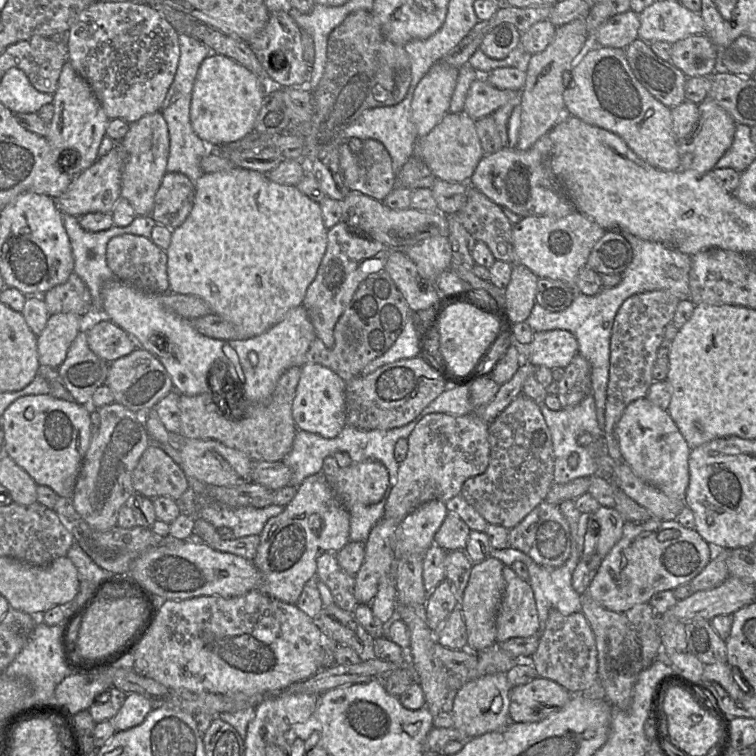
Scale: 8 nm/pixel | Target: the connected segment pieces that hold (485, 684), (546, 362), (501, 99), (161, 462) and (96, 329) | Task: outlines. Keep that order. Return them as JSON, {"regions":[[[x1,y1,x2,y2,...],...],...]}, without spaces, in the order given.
{"regions":[[[494,673,467,681,460,689,457,690,454,698,451,715,456,729,464,733,467,739,478,737,487,732,501,730,511,720,509,716,510,706,510,685,506,673]],[[549,330,534,332,533,340,521,346,522,361,550,369,565,368,579,354,576,337,568,330]],[[484,76,475,80,467,93,464,112,477,121,492,115,509,102,519,101,521,91,500,90,489,84]],[[149,445,140,457,132,472,132,484,136,493,150,499,166,496,177,500,188,489,187,477,181,467,157,445]],[[108,319,92,326,86,336,90,350,108,363,130,354,139,347,130,335]]]}

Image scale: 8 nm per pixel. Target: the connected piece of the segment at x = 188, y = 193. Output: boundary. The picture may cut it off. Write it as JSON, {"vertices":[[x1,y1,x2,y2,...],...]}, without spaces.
{"vertices":[[166,172,154,197,153,220,170,230,182,225,193,208,194,183,182,173]]}

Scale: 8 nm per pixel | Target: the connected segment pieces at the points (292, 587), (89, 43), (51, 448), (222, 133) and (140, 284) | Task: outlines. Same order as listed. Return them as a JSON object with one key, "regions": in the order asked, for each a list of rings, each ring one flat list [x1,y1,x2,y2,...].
{"regions":[[[317,473,315,475,307,477,298,487,294,498,290,501,288,505,285,506,283,512,279,515,270,518,265,524,260,536,260,543,257,548,256,556,252,560,256,568,262,574,262,585,259,588,265,594,280,600,288,604,295,604,305,586,305,584,312,578,316,578,317,571,317,558,325,552,337,553,341,550,349,540,349,530,350,530,350,514,349,511,340,503,340,501,335,496,331,486,329,485,325,475,323,473]],[[99,1,84,9,70,27,67,36,68,61,88,82,107,117,131,124,161,110,173,82,179,57,179,33,153,7,132,1]],[[50,394,26,395,12,402,2,415,3,451,23,468,37,485,51,488,59,497,72,498,83,459,91,441,90,406]],[[210,54,202,61,193,85,190,121,194,132,209,147,239,141,254,130,267,86,271,85,227,56]],[[134,234,115,236,107,243,106,260,115,278,125,284,153,293,169,291,166,252,151,239]]]}

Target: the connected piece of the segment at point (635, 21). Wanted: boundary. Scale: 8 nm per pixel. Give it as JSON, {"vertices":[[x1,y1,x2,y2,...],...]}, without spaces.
{"vertices":[[633,10,620,13,606,20,598,29,595,44,602,47,626,49,638,37,639,14]]}

